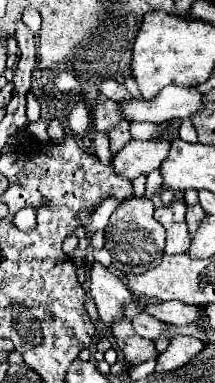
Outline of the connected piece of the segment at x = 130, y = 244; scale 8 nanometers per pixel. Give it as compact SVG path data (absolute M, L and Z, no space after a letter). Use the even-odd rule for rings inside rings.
M129 198L127 202L119 204L109 218L109 226L105 228L105 248L113 258L113 266L123 274L143 274L161 262L165 248L165 228L153 218L153 202L149 198Z

